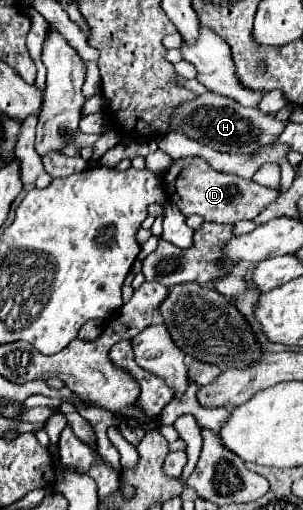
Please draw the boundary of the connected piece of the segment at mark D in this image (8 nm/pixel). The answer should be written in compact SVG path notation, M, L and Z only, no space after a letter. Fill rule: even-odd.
M185 157L173 161L165 181L167 197L171 195L171 201L181 209L183 215L189 217L195 213L201 215L205 221L215 223L237 223L243 219L255 219L267 205L271 205L279 197L277 189L263 187L253 179L243 179L237 175L215 171L201 157ZM169 179L173 179L173 185L169 185Z

